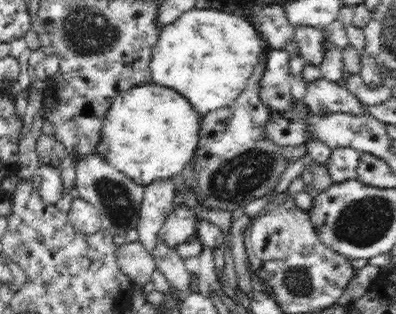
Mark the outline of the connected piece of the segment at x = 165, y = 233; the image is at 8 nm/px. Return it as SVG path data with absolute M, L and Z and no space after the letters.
M185 203L176 206L160 228L160 238L172 248L189 241L196 234L198 217L199 211Z

